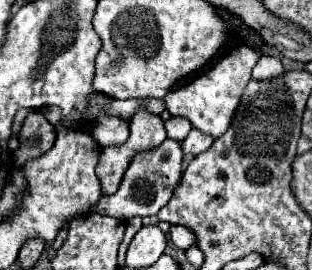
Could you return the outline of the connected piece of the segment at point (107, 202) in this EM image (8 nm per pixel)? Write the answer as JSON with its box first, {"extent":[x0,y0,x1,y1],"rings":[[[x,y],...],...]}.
{"extent":[92,138,184,220],"rings":[[[166,138],[162,146],[152,148],[150,152],[138,152],[138,156],[134,156],[130,166],[126,168],[118,192],[112,196],[102,196],[100,202],[92,208],[92,212],[112,216],[118,220],[130,220],[134,216],[144,218],[144,216],[156,214],[172,198],[174,188],[182,180],[182,158],[184,158],[184,152],[180,142],[170,138]]]}

